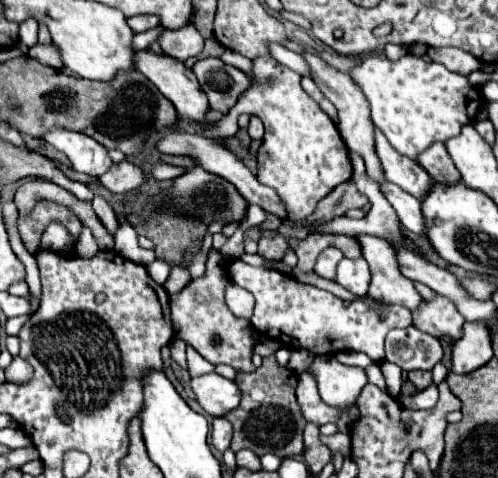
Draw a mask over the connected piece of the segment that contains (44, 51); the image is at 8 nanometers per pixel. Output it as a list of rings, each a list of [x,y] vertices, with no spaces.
[[[52,41],[46,43],[46,45],[36,43],[34,47],[28,49],[28,57],[40,61],[42,65],[50,65],[50,67],[54,67],[54,69],[64,69],[62,57],[58,57],[58,49],[54,49],[54,43],[52,43]]]

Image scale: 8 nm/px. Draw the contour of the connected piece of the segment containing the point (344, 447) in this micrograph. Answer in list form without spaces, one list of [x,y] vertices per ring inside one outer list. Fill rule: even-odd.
[[[336,433],[336,435],[330,435],[330,437],[324,437],[324,435],[322,435],[320,439],[322,439],[324,445],[330,447],[332,453],[340,451],[344,457],[350,455],[350,435],[348,435],[348,433]]]

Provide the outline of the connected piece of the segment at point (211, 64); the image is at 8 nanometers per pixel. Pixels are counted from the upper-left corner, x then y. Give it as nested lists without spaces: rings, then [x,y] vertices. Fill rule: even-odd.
[[[210,57],[198,61],[192,71],[196,73],[202,91],[208,95],[210,107],[220,113],[228,113],[228,109],[236,105],[238,95],[250,87],[250,79],[222,59]]]

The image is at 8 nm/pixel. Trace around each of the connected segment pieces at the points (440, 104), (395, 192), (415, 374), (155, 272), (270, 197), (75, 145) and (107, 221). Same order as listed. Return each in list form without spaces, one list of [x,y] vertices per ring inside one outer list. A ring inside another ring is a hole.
[[[368,53],[360,65],[350,71],[370,101],[372,121],[398,153],[418,159],[418,153],[438,141],[456,137],[466,121],[474,121],[482,107],[478,87],[470,85],[464,75],[448,71],[440,63],[426,63],[422,57],[404,55],[392,63],[384,53]]]
[[[390,183],[382,189],[384,197],[390,201],[390,205],[396,209],[402,225],[418,235],[426,235],[426,217],[422,217],[422,203],[416,197],[410,197],[410,193],[402,191],[398,185]]]
[[[416,369],[416,371],[410,371],[410,373],[408,373],[408,379],[416,385],[418,391],[422,391],[422,389],[426,389],[426,387],[430,385],[432,373],[430,373],[430,371],[420,371],[420,369]]]
[[[156,259],[154,263],[150,263],[148,265],[148,271],[150,271],[150,275],[152,275],[152,279],[156,281],[156,283],[164,283],[166,281],[166,277],[168,277],[168,265],[162,261],[162,259]]]
[[[172,131],[172,133],[168,133],[168,135],[158,143],[158,149],[160,149],[160,153],[164,153],[164,155],[190,157],[190,159],[192,159],[196,165],[200,165],[202,169],[206,169],[206,171],[210,171],[210,173],[214,173],[214,175],[218,175],[218,177],[230,181],[230,183],[242,193],[242,197],[244,197],[248,203],[256,203],[256,205],[260,205],[264,211],[270,211],[270,213],[274,213],[274,215],[280,217],[280,219],[286,217],[286,209],[284,209],[284,205],[280,203],[276,191],[270,189],[270,187],[266,187],[266,185],[260,185],[258,179],[250,173],[250,169],[248,169],[242,161],[238,161],[226,147],[222,147],[216,139],[212,139],[212,137],[202,137],[202,135],[188,135],[188,133]]]
[[[54,129],[48,135],[44,135],[42,139],[48,141],[50,145],[54,145],[58,151],[66,153],[74,171],[100,177],[112,167],[108,149],[102,147],[92,137],[86,137],[84,133]]]
[[[94,197],[92,207],[94,207],[98,219],[102,221],[102,225],[106,227],[106,231],[108,231],[110,235],[116,235],[116,231],[120,229],[120,223],[118,223],[116,213],[112,211],[112,207],[106,203],[106,199],[104,199],[104,197]]]

